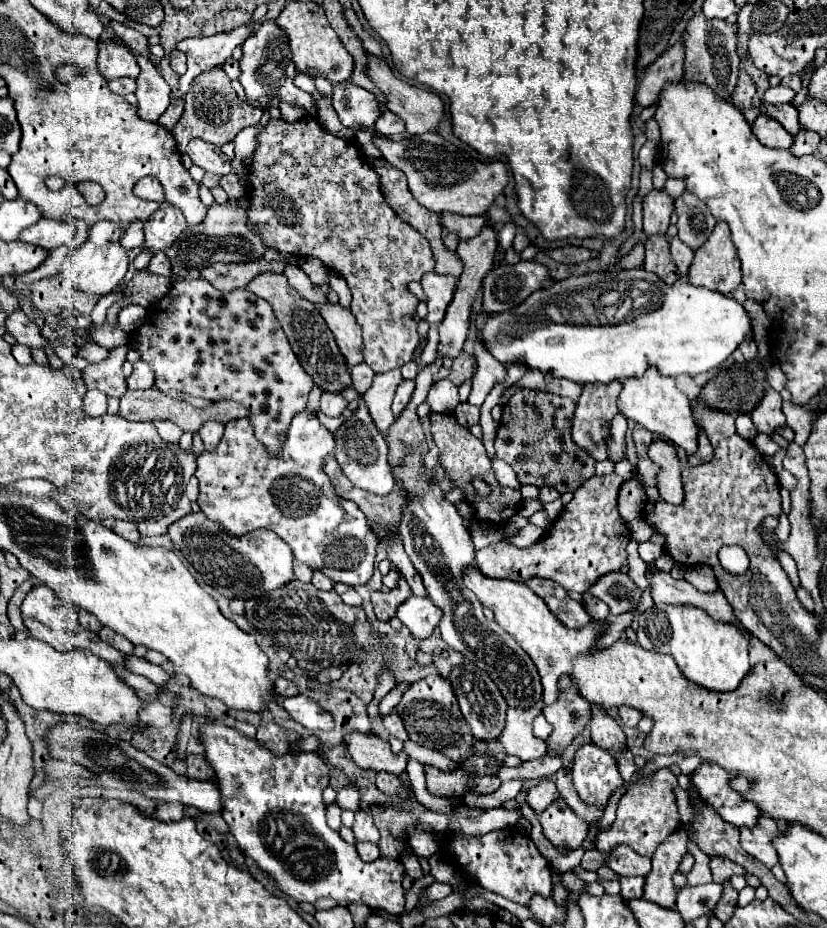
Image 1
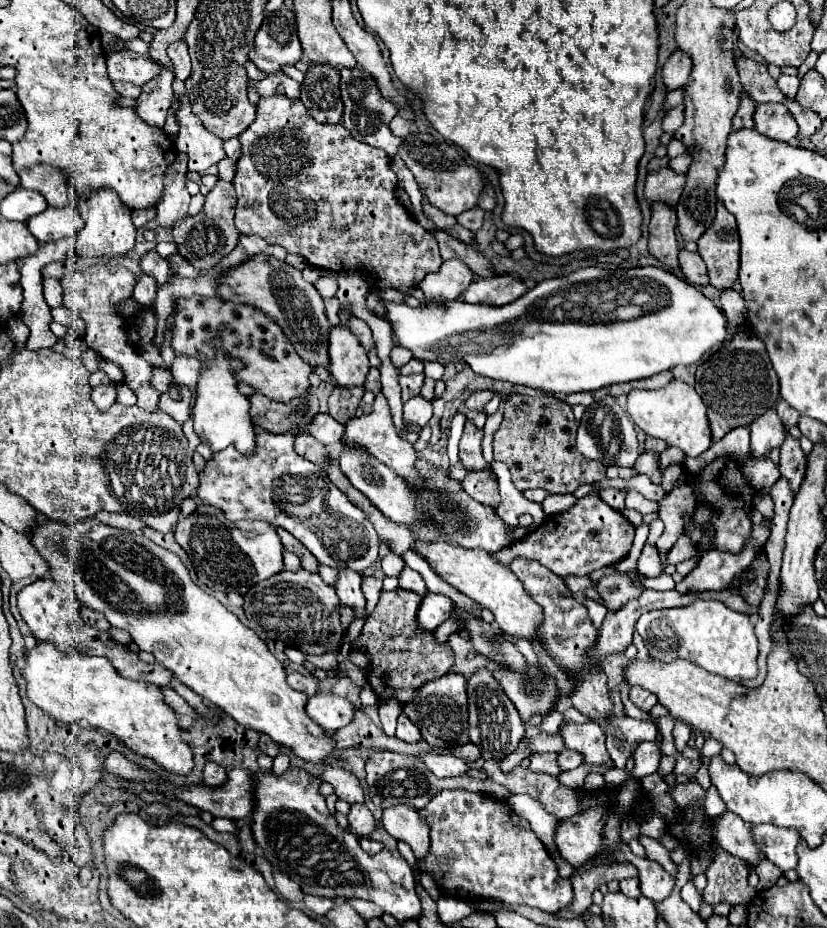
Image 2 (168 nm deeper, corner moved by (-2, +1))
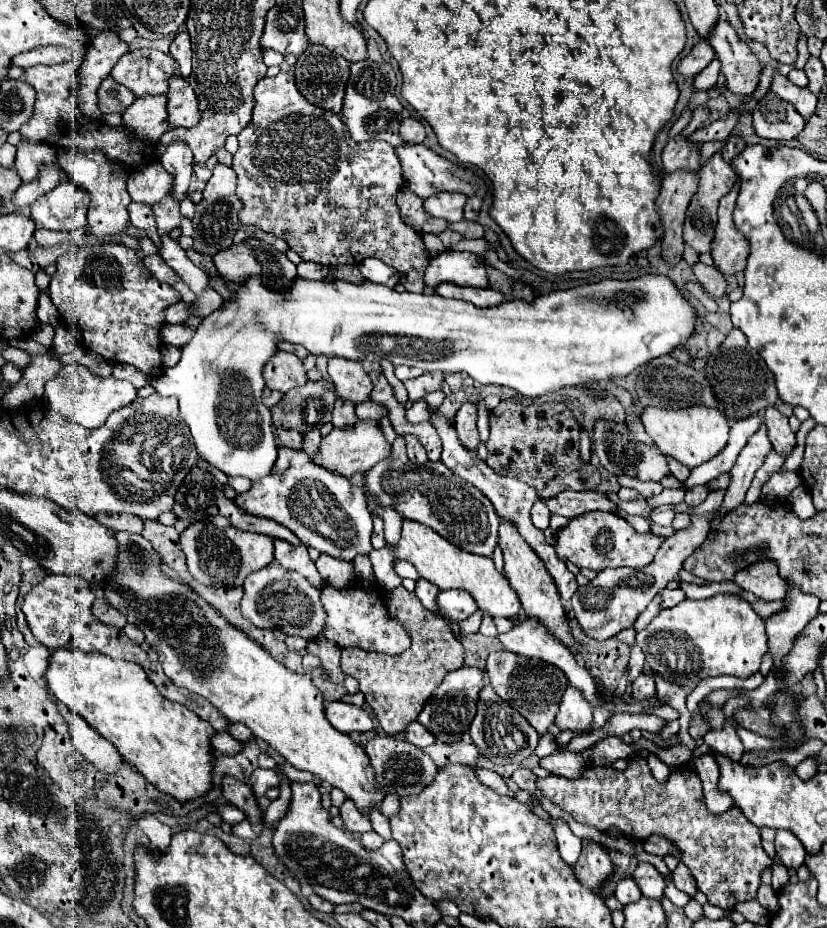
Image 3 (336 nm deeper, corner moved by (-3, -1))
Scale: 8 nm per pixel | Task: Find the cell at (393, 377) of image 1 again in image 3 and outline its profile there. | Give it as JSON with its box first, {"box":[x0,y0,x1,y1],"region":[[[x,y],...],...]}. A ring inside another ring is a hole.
{"box":[313,420,391,476],"region":[[[357,420],[355,428],[347,428],[347,430],[339,430],[333,428],[331,434],[321,438],[321,444],[313,456],[313,462],[319,464],[321,468],[329,470],[329,472],[337,472],[341,476],[355,476],[355,474],[363,474],[367,472],[371,466],[375,466],[377,462],[381,462],[383,458],[387,458],[391,446],[387,444],[379,424],[375,422],[361,422]]]}

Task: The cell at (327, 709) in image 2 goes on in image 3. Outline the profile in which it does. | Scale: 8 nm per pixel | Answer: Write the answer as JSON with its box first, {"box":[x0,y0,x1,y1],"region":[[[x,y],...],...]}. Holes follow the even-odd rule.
{"box":[325,702,373,734],"region":[[[325,702],[325,714],[327,720],[337,728],[347,734],[351,732],[371,732],[373,730],[373,718],[367,710],[359,706],[351,706],[345,702]]]}

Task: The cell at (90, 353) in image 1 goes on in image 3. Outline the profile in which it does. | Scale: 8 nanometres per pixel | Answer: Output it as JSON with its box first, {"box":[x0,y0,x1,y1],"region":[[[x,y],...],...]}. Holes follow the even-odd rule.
{"box":[49,244,181,376],"region":[[[95,244],[95,246],[79,246],[77,250],[71,250],[57,258],[57,272],[53,274],[53,280],[49,284],[51,300],[59,311],[59,315],[68,326],[75,326],[81,330],[85,338],[85,346],[97,354],[101,354],[105,360],[115,364],[131,364],[137,370],[145,372],[147,376],[159,376],[163,372],[161,366],[161,340],[159,330],[165,324],[163,310],[173,306],[181,300],[179,292],[153,278],[153,274],[145,268],[141,256],[123,246],[123,244]]]}

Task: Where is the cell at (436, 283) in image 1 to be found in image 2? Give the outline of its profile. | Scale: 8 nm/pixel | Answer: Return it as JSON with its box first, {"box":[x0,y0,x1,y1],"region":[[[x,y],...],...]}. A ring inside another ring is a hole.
{"box":[420,260,472,300],"region":[[[444,260],[440,270],[434,274],[428,274],[420,286],[420,290],[424,292],[426,300],[458,300],[462,296],[462,292],[470,286],[472,282],[472,272],[470,268],[466,268],[466,264],[462,264],[460,260]]]}

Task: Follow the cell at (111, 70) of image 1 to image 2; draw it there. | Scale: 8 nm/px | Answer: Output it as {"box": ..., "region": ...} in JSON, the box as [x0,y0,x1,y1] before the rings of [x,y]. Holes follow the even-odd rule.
{"box":[106,50,158,86],"region":[[[130,50],[108,54],[106,66],[112,82],[132,82],[142,86],[158,74],[158,66],[154,62]]]}

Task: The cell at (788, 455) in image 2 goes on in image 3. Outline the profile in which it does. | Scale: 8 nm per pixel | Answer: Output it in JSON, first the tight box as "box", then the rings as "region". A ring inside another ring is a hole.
{"box":[765,406,795,454],"region":[[[771,406],[771,408],[765,410],[765,426],[767,426],[767,434],[769,434],[769,440],[771,440],[773,448],[777,452],[789,454],[793,444],[795,444],[795,434],[789,428],[787,418],[777,408]]]}

